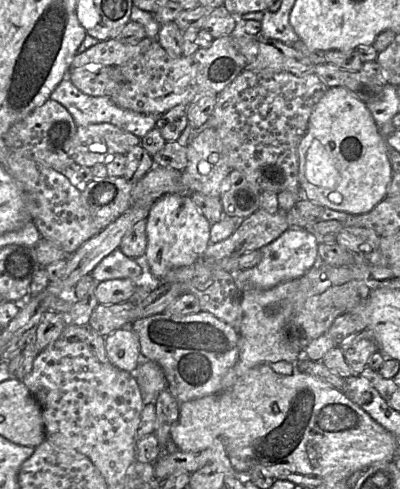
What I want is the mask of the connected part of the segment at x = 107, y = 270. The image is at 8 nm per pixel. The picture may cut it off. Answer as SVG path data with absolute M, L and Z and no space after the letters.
M118 248L104 257L91 275L97 283L124 278L129 278L135 283L143 283L144 279L144 273L138 262L124 255Z

